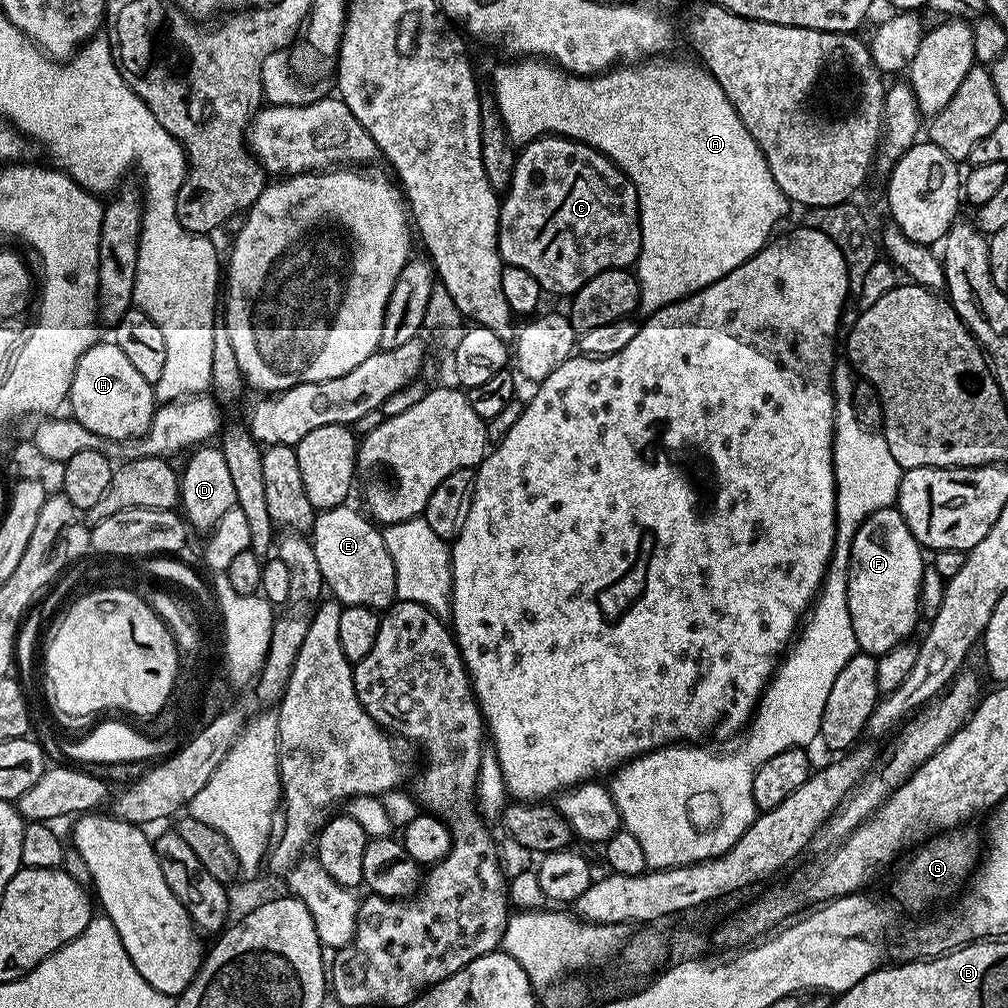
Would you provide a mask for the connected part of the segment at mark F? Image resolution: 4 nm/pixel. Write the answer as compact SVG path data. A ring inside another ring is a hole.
M893 506L883 508L866 522L854 534L854 542L850 546L850 586L848 601L850 602L850 622L854 622L854 638L859 651L875 657L890 651L894 646L905 643L908 636L916 628L916 619L920 616L920 583L924 580L924 556L920 543L910 534L900 509Z

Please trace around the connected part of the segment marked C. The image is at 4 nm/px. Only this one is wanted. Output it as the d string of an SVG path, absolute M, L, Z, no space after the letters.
M555 134L539 136L519 149L516 165L512 171L512 182L508 191L503 193L500 205L500 225L498 226L498 250L500 259L504 261L505 265L519 266L521 270L534 274L534 278L538 278L541 289L545 293L553 292L556 296L571 298L575 296L581 286L590 282L590 278L611 268L631 269L640 259L640 199L636 193L636 187L633 186L631 178L613 160L603 156L590 145L582 144L579 140L569 140L567 136Z

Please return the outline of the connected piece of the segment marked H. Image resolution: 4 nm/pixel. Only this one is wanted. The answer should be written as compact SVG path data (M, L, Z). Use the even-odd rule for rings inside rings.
M93 343L92 347L86 349L82 354L82 358L74 370L67 403L72 404L71 415L77 422L104 440L109 442L134 440L150 426L152 413L156 411L158 401L154 395L153 385L148 384L146 378L142 378L142 374L138 374L138 370L134 370L134 365L127 360L126 354L122 354L122 350L118 350L116 343L107 343Z

